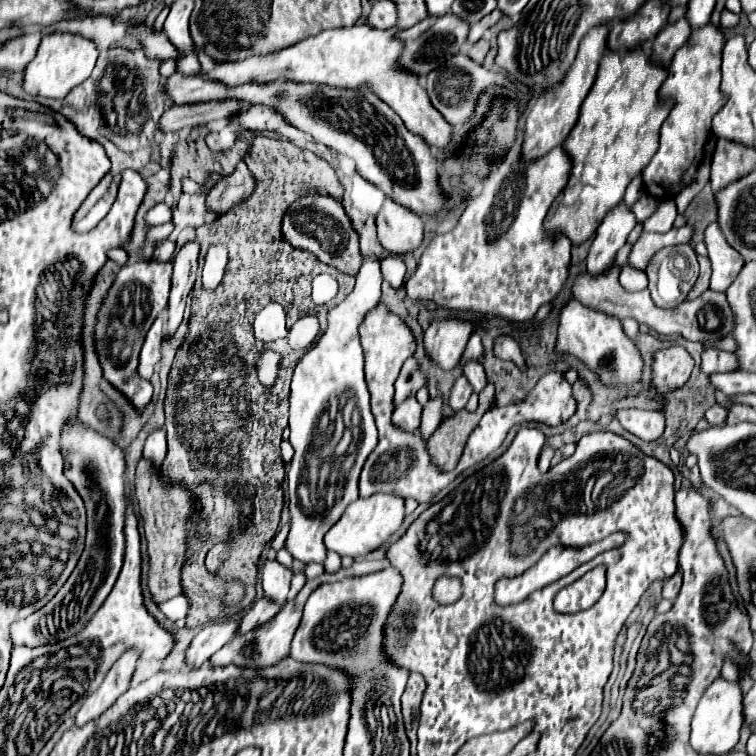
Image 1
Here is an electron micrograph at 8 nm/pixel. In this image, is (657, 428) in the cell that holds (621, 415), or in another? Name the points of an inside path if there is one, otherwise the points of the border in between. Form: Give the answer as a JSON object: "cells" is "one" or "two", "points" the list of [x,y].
{"cells":"one","points":[[627,424],[652,432]]}

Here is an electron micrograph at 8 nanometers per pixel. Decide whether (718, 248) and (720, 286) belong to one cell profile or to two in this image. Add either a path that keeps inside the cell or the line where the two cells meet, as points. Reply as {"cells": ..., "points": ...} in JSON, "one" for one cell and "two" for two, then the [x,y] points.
{"cells":"one","points":[[719,267]]}

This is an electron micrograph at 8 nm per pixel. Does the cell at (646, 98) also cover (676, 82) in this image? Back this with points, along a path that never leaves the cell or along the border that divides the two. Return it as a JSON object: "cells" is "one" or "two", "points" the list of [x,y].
{"cells":"two","points":[[655,152],[659,149],[661,124],[663,124],[672,108],[672,103],[670,101],[662,101],[659,95],[660,87],[668,76],[667,69]]}

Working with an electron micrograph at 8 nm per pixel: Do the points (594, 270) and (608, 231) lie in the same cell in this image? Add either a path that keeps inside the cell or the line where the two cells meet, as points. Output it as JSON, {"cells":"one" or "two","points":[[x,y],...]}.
{"cells":"one","points":[[604,256],[604,245]]}

